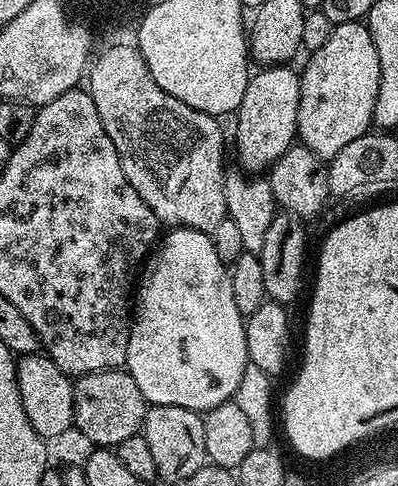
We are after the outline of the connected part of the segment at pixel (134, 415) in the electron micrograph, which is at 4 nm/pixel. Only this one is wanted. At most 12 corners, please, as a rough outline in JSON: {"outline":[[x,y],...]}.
{"outline":[[127,370],[73,383],[74,428],[112,448],[141,435],[150,405]]}

